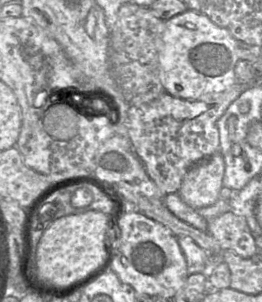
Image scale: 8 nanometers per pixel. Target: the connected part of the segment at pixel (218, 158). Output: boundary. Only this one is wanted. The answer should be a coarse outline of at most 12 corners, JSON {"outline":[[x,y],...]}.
{"outline":[[220,152],[192,166],[178,194],[199,209],[220,199]]}

